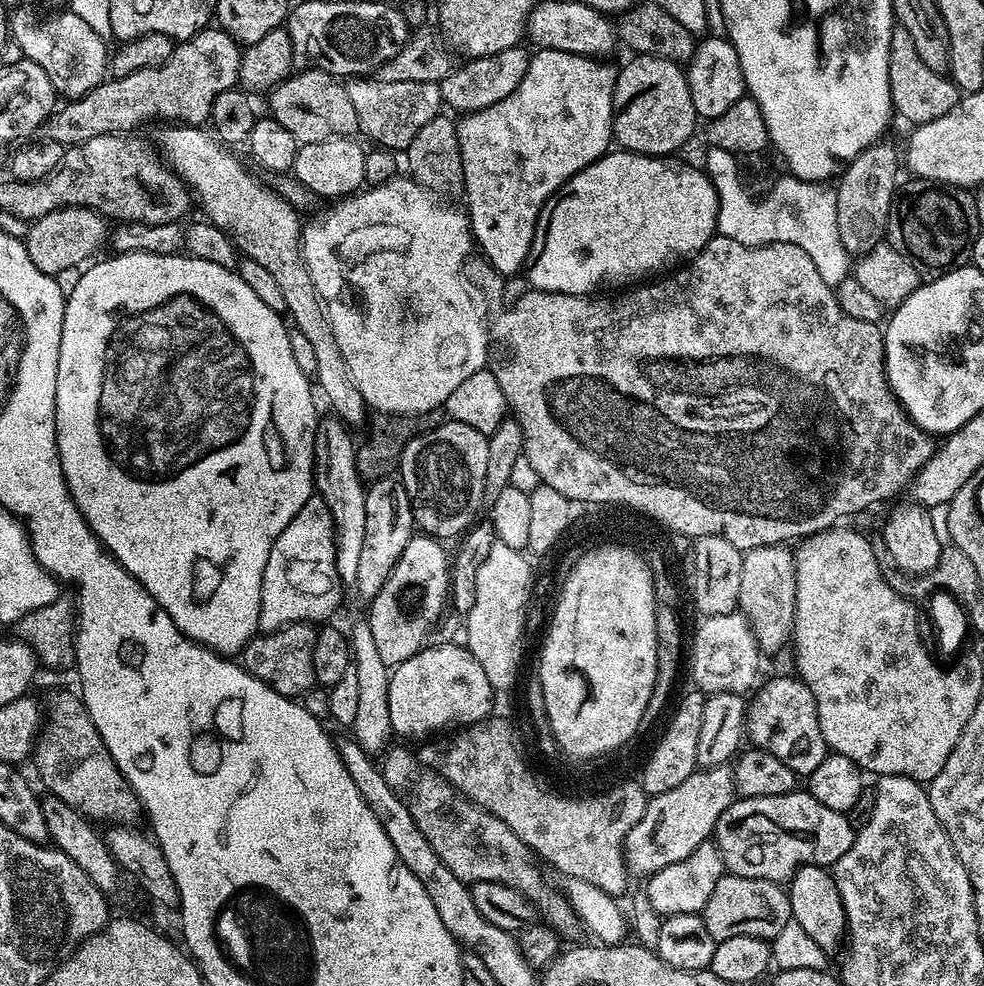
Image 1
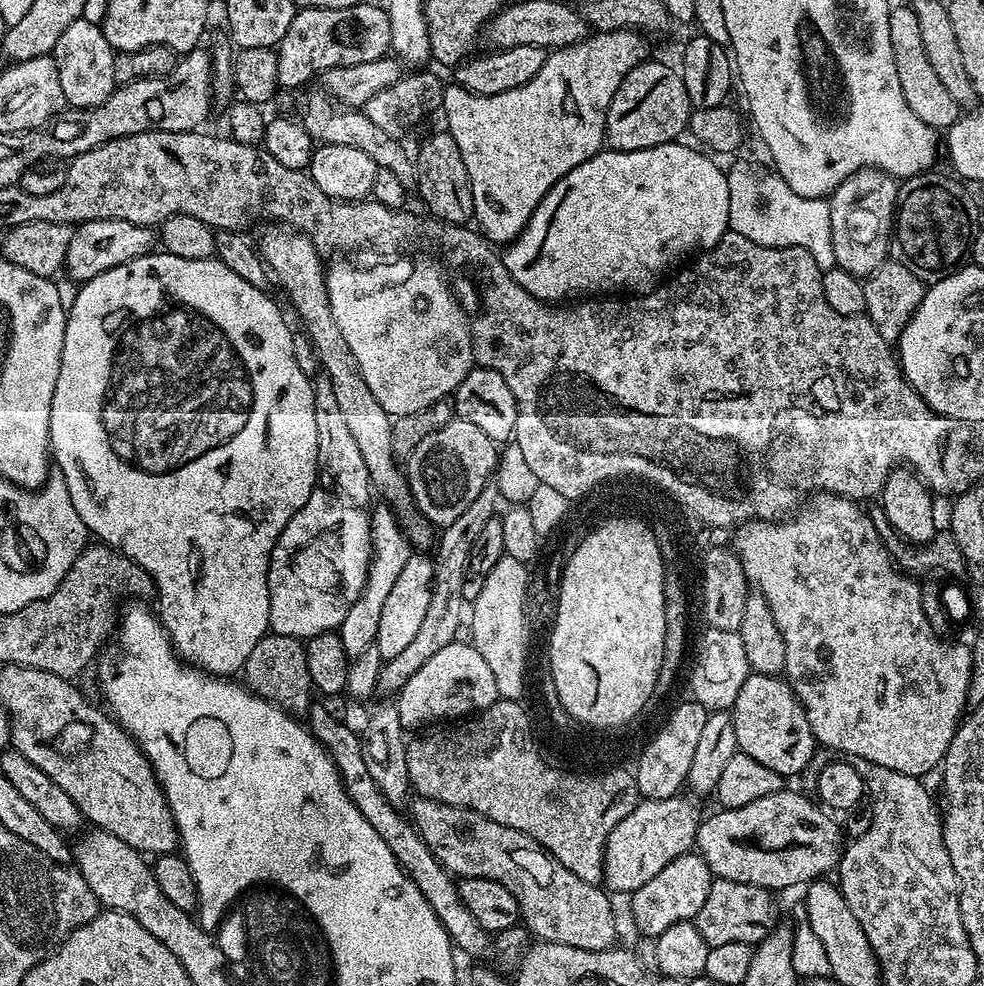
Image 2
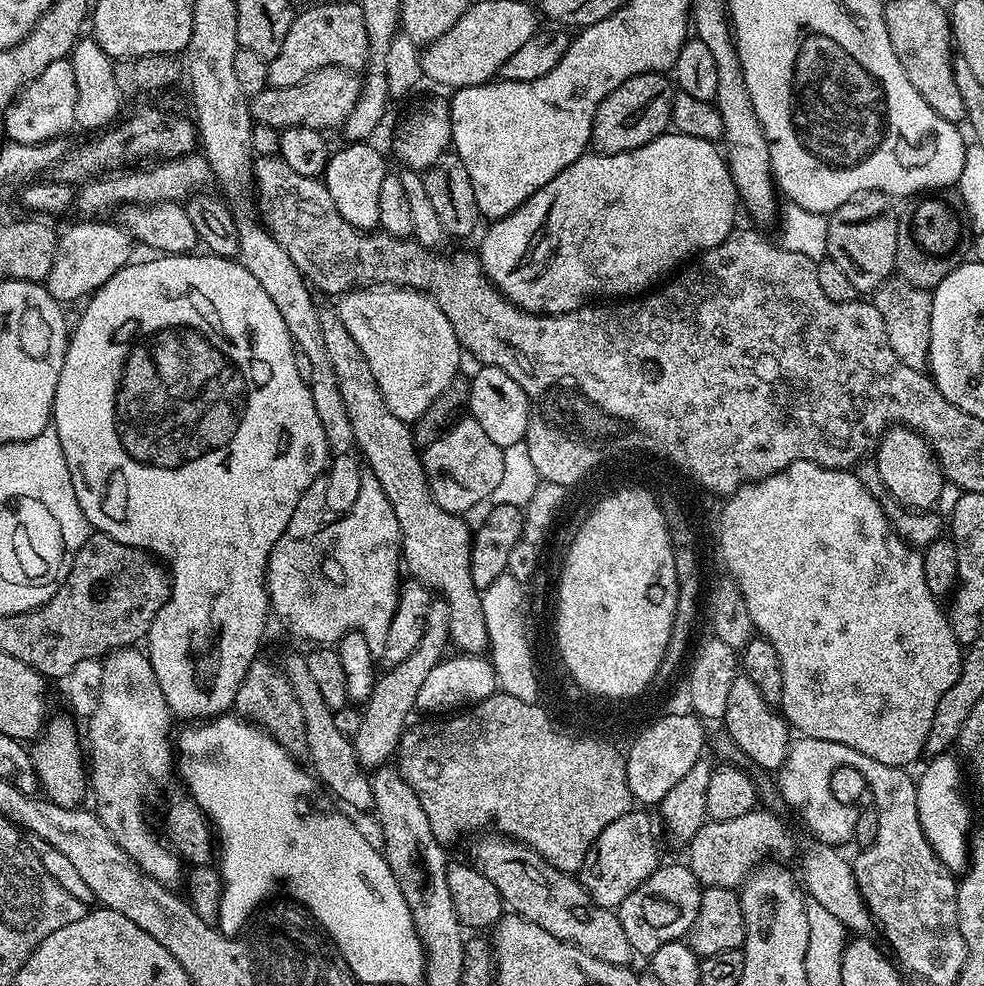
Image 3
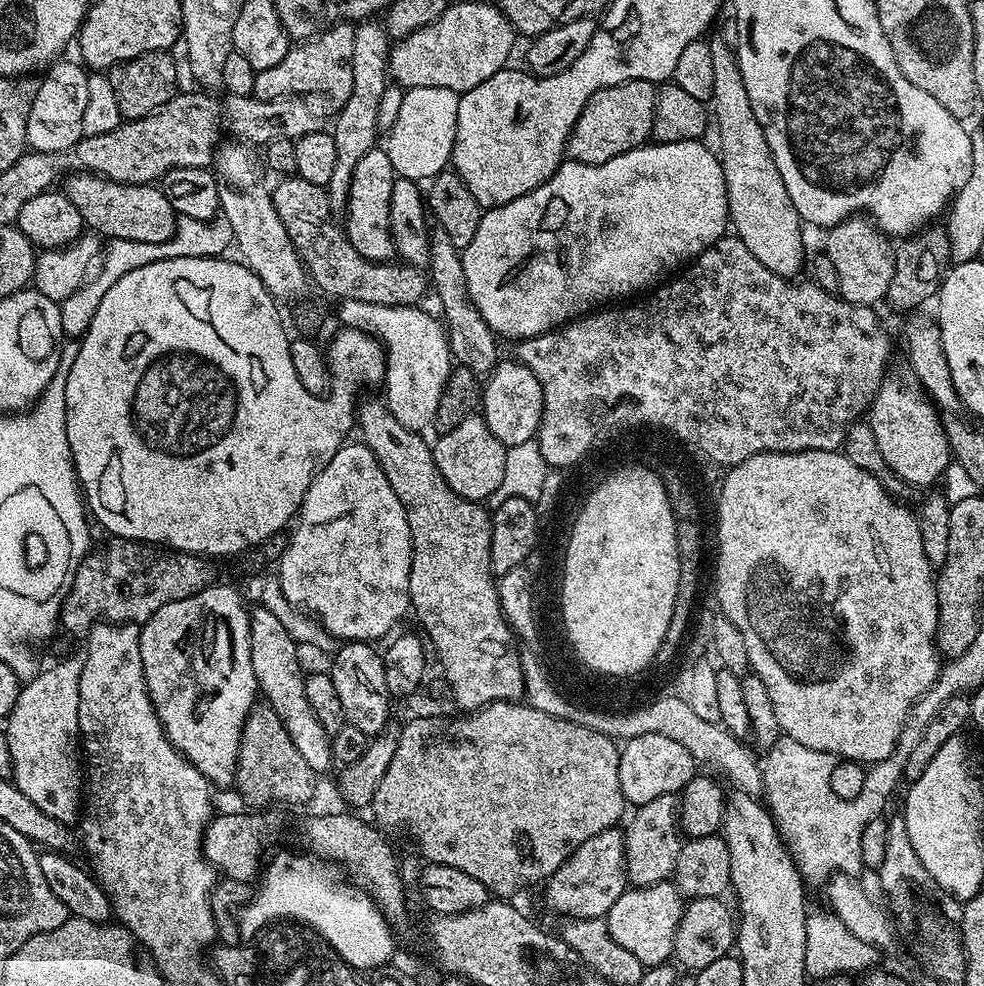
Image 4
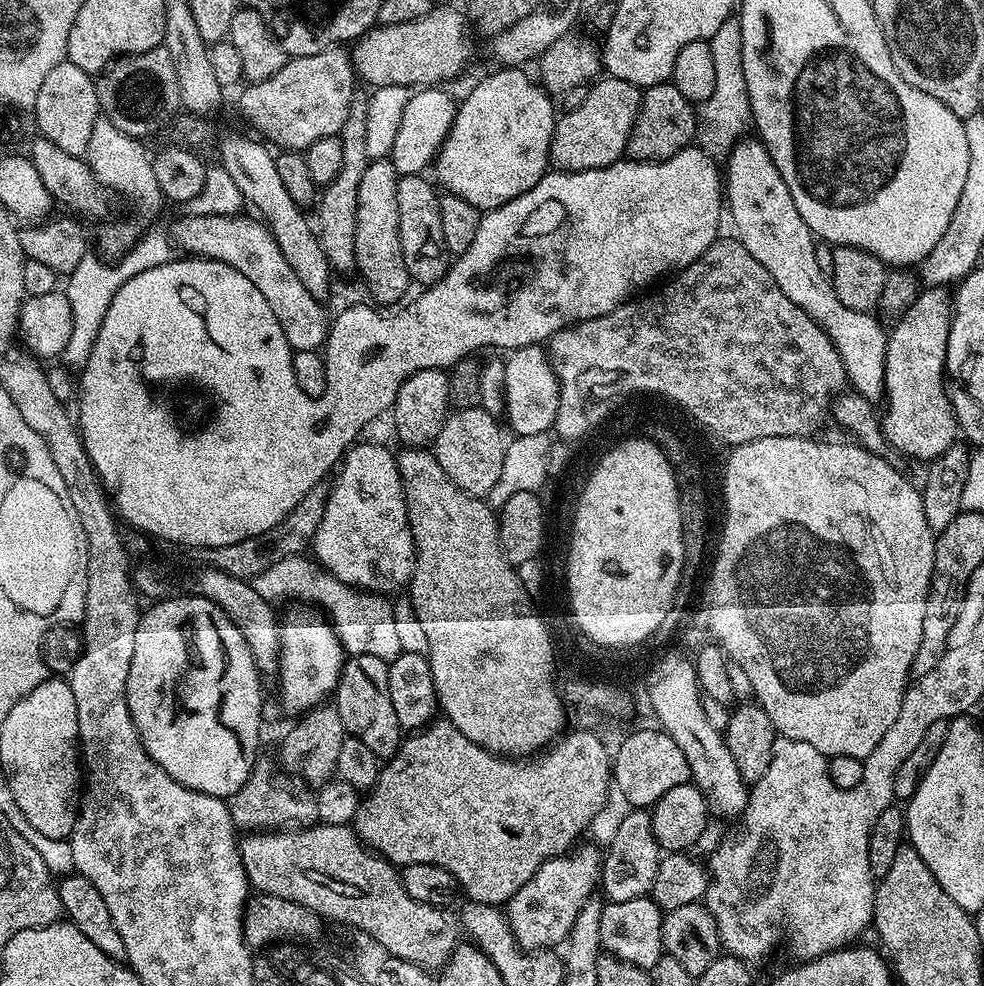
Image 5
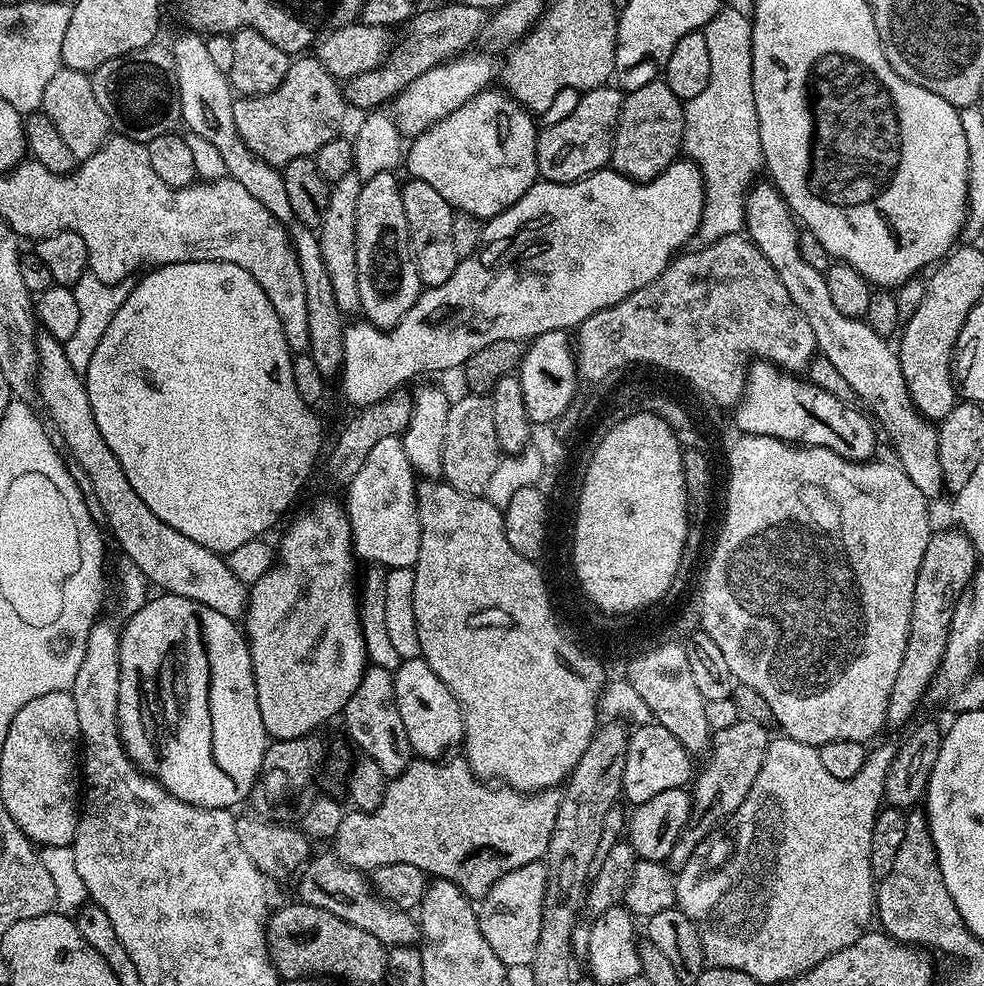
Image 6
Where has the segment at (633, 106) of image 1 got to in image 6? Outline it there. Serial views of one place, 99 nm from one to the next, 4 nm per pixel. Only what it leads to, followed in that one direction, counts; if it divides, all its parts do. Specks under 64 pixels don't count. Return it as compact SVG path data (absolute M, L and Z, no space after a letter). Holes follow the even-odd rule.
M613 86L589 88L572 112L561 120L553 122L549 128L541 127L536 138L536 161L540 180L555 184L569 184L586 178L590 174L607 169L611 158L615 130L619 124L625 93Z

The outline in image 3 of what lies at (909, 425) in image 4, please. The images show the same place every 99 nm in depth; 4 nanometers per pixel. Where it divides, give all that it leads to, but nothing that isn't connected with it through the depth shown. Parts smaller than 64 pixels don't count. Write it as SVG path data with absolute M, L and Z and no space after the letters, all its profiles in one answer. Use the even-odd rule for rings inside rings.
M903 426L889 427L874 449L874 462L878 466L878 474L882 474L882 482L886 482L886 490L894 494L899 504L913 510L935 509L938 494L942 494L942 486L946 482L944 471L936 461L932 447L919 432Z

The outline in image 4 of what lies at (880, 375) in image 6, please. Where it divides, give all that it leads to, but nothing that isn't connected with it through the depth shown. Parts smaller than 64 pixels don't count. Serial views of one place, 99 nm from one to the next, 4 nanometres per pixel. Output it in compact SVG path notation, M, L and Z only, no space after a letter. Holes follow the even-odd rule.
M713 39L710 54L714 58L714 90L710 108L714 113L714 128L720 131L718 155L726 178L731 231L743 242L746 250L766 266L766 270L774 270L774 274L779 276L799 277L800 263L804 260L805 231L800 215L798 210L794 210L794 202L790 202L782 174L778 174L766 134L762 126L758 126L758 118L754 118L754 106L750 106L750 94L746 94L746 82L742 82L742 70L733 49Z

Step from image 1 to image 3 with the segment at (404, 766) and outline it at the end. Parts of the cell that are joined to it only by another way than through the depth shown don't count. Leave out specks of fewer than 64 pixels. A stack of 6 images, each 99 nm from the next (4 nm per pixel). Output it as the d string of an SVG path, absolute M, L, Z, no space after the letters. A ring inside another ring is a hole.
M480 834L469 850L467 859L502 894L505 905L515 915L542 926L546 934L554 934L562 942L582 950L587 956L598 958L611 964L631 965L634 953L626 934L622 930L619 915L613 909L593 904L590 894L580 884L575 875L558 870L546 858L542 858L533 848L517 844L508 836Z

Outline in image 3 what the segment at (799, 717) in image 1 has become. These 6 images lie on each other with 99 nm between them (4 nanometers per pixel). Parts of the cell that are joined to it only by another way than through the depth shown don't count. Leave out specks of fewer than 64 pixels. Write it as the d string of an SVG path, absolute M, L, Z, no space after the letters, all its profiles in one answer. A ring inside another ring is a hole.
M737 674L733 684L730 685L722 727L742 756L744 754L746 759L753 760L760 768L778 770L789 754L789 749L784 748L784 739L787 738L789 729L786 727L783 715L772 708L775 707L766 698L762 698L758 686L754 686L754 682L750 682L748 676Z

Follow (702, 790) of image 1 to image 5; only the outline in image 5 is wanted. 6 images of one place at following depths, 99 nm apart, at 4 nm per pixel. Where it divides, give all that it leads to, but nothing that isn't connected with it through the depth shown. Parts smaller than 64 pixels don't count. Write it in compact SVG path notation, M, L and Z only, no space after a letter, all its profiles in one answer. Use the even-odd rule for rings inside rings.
M592 844L579 848L571 854L553 856L551 860L542 862L534 878L530 878L530 882L526 882L522 890L518 890L508 899L508 925L525 952L552 950L557 947L555 944L563 945L568 938L568 932L574 926L578 912L601 887L604 852Z

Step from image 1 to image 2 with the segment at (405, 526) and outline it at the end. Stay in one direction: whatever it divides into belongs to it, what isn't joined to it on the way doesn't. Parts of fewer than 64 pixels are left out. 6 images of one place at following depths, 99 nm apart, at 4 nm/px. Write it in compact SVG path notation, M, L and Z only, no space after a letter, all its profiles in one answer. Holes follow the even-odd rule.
M379 506L380 508L371 509L370 519L372 522L372 560L368 564L368 577L366 578L366 586L362 590L362 594L358 598L358 602L354 602L354 606L350 606L350 611L346 613L346 618L342 618L339 626L340 637L342 638L342 646L346 650L349 658L367 657L368 653L373 651L376 639L378 638L378 622L382 618L382 605L386 602L386 597L390 594L394 582L398 578L398 574L402 574L406 562L414 555L413 545L408 543L408 536L400 526L400 521L396 519L396 513L387 506Z

